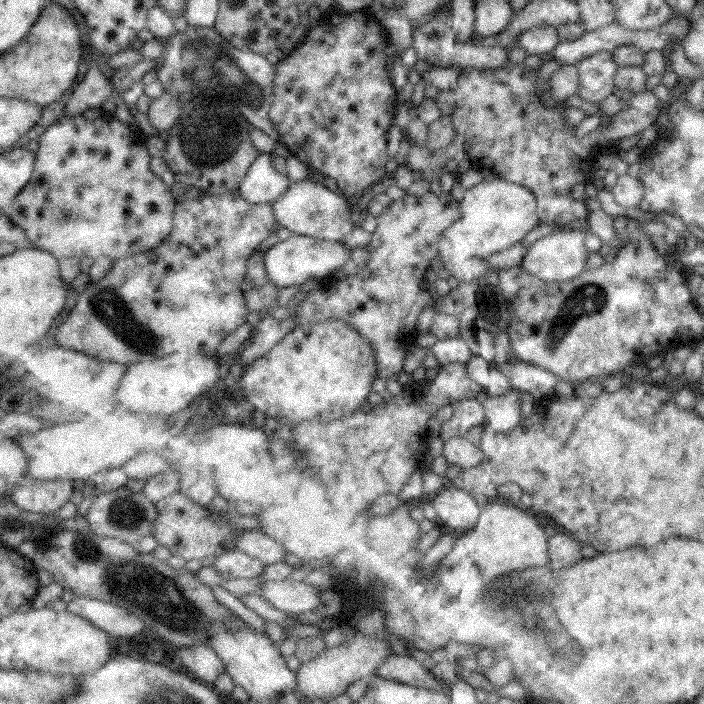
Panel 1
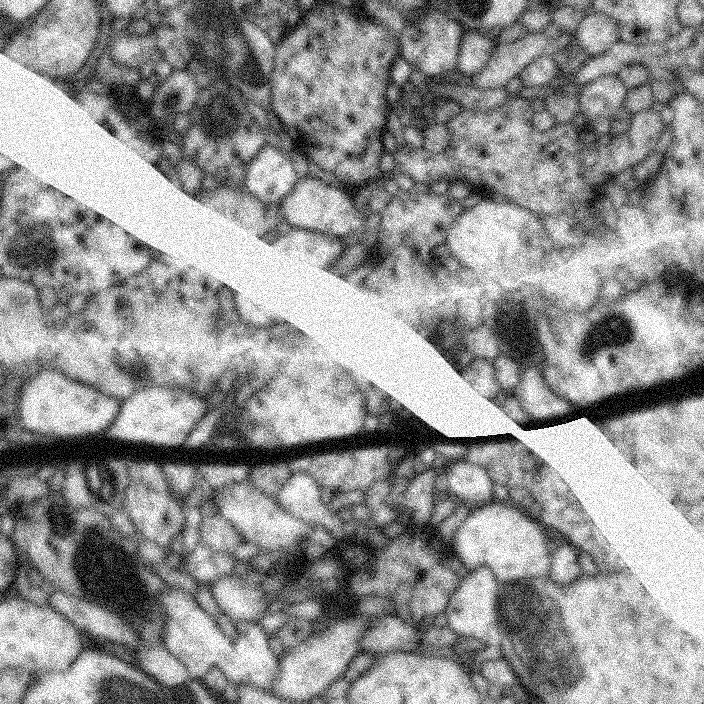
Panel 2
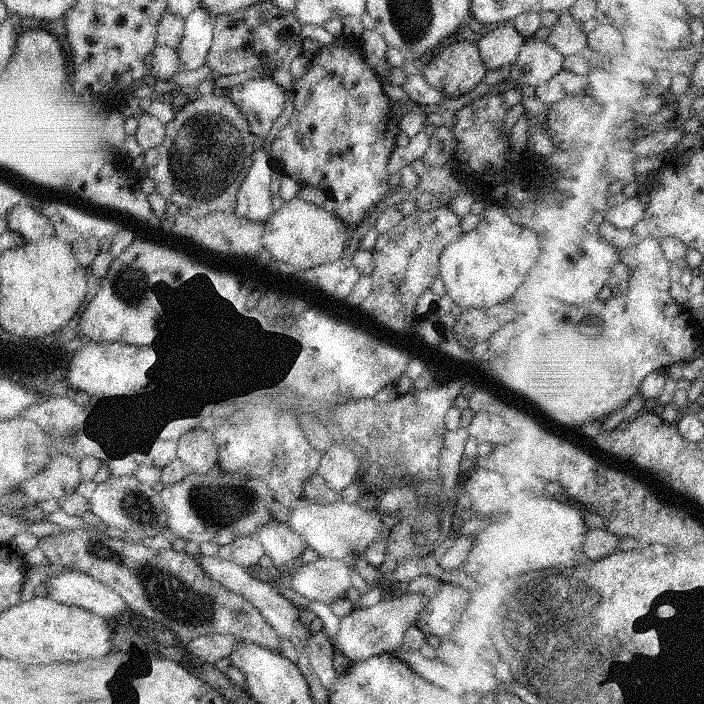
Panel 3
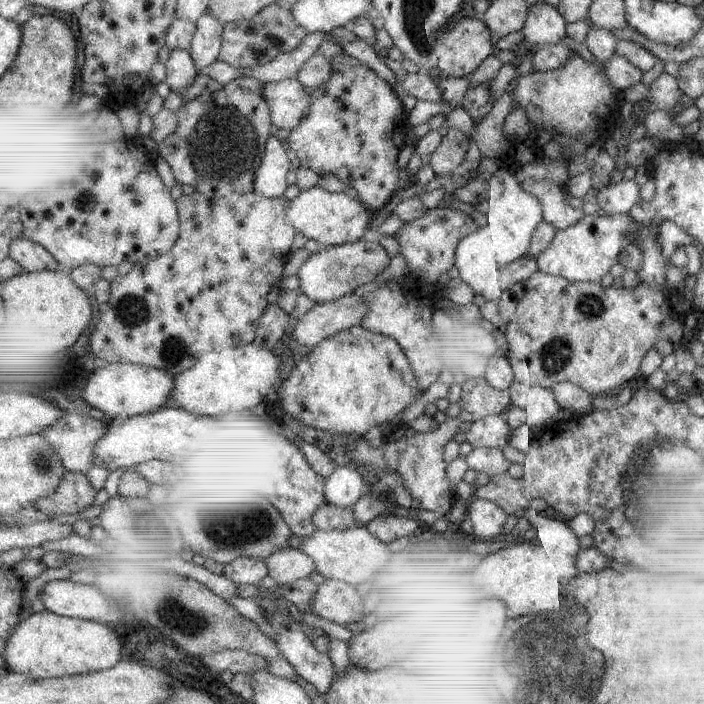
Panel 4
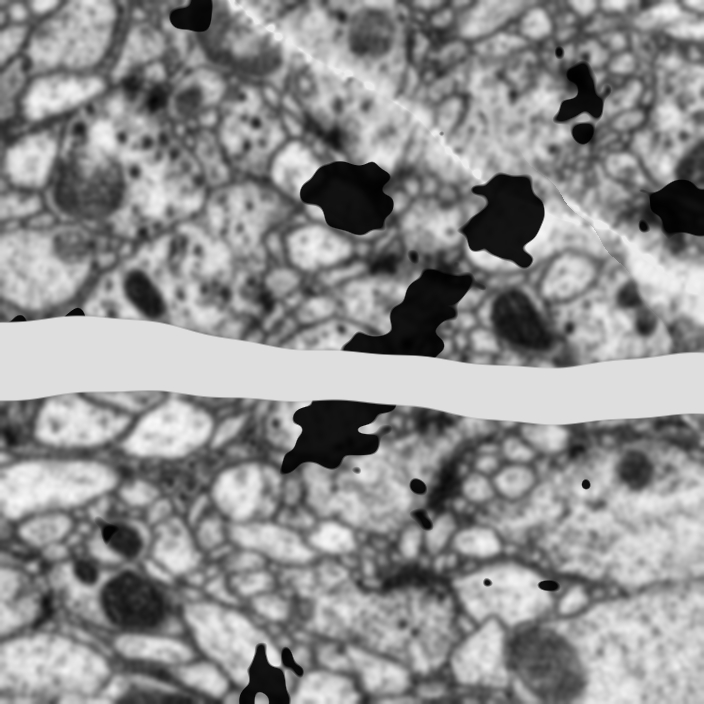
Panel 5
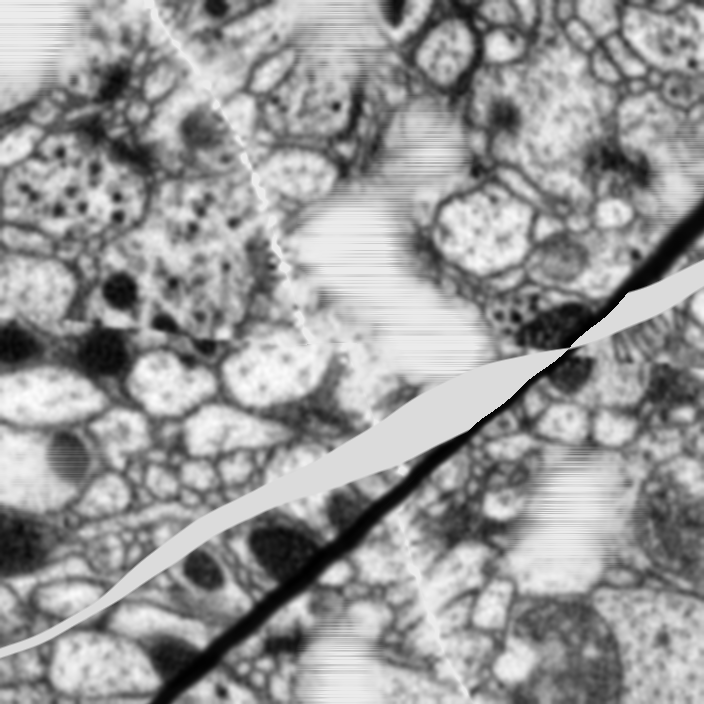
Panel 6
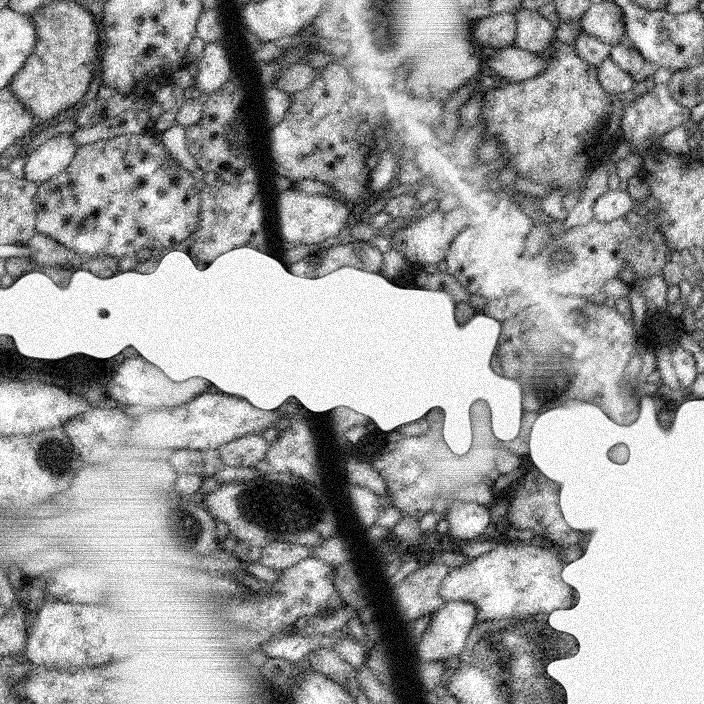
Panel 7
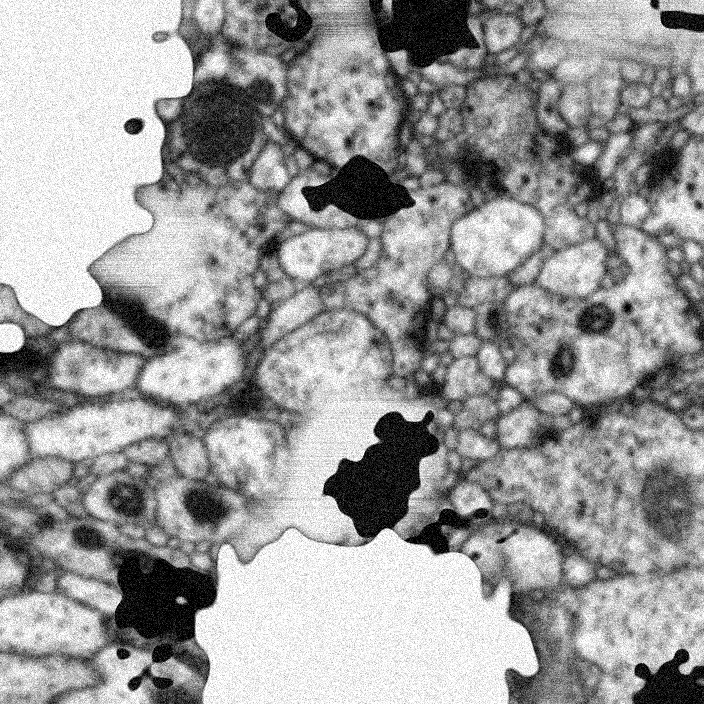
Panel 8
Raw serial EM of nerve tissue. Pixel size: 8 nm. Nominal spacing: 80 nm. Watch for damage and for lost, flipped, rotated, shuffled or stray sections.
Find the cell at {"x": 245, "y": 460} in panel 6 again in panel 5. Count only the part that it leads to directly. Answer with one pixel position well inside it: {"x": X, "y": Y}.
{"x": 212, "y": 532}

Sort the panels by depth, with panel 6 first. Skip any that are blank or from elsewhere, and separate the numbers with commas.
6, 7, 4, 3, 8, 1, 2, 5

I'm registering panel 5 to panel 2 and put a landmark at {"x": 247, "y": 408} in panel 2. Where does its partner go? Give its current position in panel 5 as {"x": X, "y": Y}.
{"x": 274, "y": 412}

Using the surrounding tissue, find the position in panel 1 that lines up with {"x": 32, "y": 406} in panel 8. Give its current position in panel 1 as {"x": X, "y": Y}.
{"x": 41, "y": 424}

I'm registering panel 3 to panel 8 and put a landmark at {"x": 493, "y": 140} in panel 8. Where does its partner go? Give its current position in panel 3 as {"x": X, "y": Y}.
{"x": 485, "y": 159}

